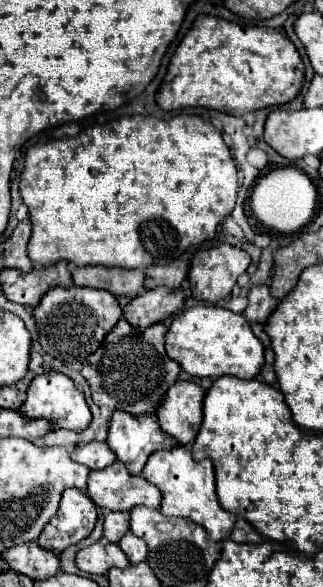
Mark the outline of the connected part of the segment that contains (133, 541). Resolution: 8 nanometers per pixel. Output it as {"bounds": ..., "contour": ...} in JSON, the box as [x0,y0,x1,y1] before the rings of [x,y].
{"bounds":[120,531,148,565],"contour":[[[128,531],[124,537],[122,537],[120,547],[122,547],[122,551],[126,553],[126,557],[130,559],[130,563],[132,563],[132,565],[146,561],[146,553],[148,553],[146,543],[144,543],[140,537],[132,535],[130,531]]]}

